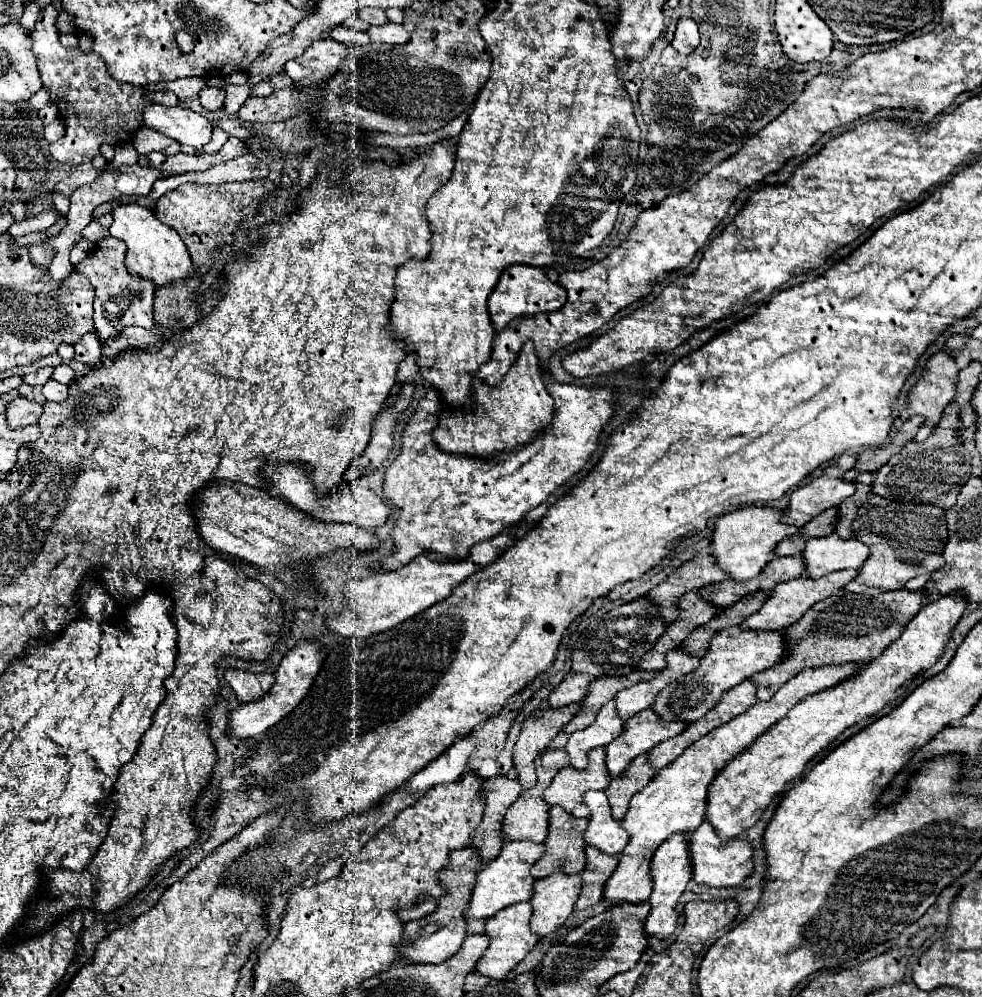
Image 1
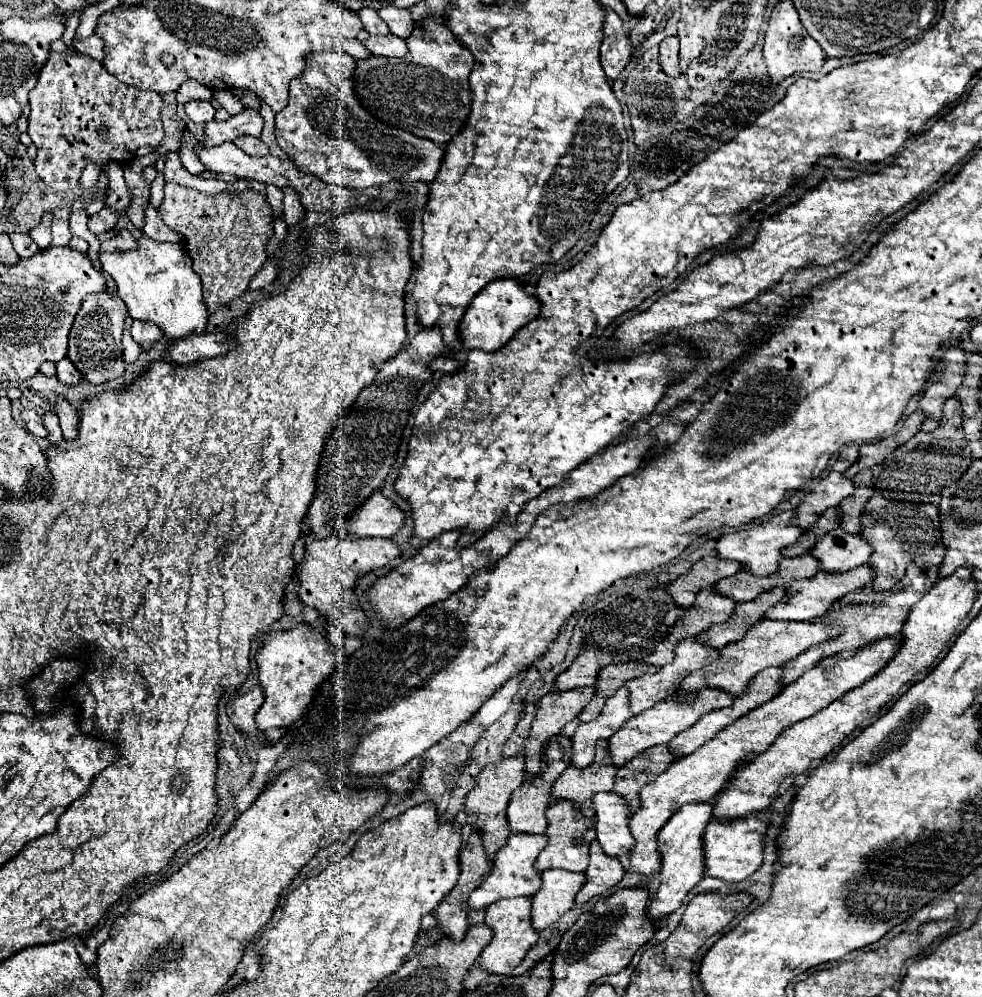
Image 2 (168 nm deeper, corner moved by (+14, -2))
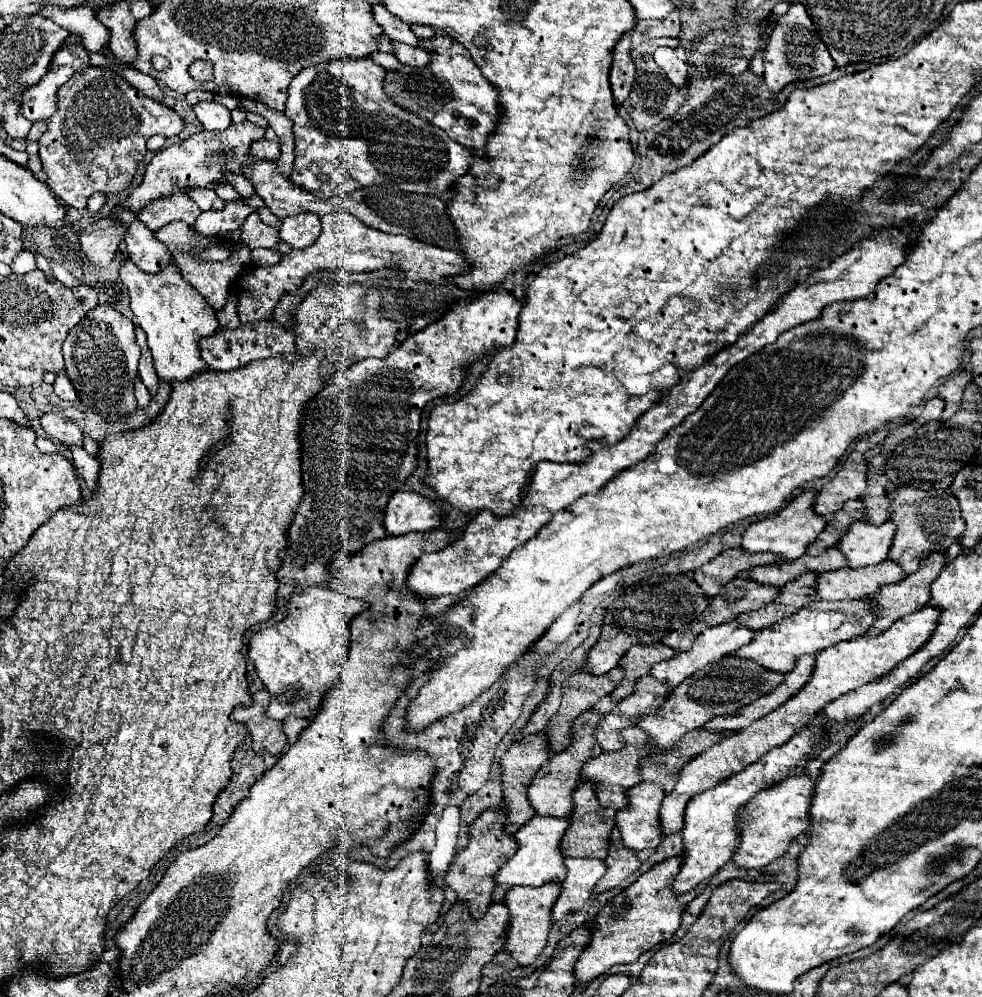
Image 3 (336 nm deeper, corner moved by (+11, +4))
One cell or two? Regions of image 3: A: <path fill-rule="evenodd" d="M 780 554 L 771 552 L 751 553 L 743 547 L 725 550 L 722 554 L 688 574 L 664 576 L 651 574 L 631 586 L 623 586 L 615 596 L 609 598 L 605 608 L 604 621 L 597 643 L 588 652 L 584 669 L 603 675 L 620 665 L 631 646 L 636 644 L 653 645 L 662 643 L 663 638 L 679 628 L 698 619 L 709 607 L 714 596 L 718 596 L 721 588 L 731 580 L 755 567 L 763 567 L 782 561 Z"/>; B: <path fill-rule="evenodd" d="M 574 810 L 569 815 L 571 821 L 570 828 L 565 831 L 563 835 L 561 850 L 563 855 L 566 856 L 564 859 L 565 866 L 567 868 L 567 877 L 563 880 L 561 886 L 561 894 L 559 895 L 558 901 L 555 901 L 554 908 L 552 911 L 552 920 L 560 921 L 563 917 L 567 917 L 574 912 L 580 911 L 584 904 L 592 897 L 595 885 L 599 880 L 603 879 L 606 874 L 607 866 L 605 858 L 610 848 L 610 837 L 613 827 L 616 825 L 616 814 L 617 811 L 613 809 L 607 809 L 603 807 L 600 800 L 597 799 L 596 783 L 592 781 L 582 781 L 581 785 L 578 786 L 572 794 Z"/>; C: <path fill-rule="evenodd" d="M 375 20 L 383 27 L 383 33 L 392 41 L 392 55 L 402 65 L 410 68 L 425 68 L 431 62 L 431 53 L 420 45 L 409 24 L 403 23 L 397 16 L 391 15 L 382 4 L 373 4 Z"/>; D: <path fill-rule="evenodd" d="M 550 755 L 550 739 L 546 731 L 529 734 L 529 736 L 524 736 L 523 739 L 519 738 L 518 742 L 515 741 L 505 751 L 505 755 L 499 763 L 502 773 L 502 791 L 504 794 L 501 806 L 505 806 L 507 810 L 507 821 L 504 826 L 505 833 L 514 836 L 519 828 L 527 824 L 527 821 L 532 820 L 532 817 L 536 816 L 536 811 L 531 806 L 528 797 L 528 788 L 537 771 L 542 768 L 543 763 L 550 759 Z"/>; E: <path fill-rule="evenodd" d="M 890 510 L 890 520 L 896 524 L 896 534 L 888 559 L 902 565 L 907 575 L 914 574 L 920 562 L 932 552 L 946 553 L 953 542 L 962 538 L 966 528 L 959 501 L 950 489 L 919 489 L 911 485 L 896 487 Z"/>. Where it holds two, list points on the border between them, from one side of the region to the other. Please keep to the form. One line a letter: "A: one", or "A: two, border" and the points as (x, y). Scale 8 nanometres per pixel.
A: two, border (694, 572), (694, 581), (711, 599)
B: two, border (566, 857), (595, 857), (604, 859)
C: two, border (392, 41), (406, 43), (420, 47)
D: one
E: one

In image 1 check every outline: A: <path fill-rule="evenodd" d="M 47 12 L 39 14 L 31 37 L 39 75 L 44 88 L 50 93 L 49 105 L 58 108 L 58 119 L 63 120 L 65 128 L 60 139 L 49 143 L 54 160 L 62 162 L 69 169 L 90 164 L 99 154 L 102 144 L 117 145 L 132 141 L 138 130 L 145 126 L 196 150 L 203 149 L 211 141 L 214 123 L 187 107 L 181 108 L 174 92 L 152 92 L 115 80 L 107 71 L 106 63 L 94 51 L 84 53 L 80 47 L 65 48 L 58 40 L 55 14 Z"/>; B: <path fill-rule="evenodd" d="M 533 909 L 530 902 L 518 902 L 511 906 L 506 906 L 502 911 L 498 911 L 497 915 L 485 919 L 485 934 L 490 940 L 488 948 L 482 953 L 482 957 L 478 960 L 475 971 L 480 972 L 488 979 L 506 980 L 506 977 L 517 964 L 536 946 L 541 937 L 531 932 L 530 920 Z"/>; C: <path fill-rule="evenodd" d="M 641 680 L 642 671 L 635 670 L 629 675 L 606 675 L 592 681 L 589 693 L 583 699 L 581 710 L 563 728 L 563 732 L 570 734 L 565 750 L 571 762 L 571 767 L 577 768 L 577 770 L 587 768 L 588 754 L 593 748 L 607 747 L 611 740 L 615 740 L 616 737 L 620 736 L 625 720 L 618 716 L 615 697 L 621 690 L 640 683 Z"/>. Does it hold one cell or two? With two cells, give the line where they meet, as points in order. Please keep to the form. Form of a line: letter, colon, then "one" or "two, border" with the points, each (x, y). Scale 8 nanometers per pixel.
A: two, border (177, 105), (168, 106), (160, 103), (150, 103), (142, 111), (142, 120), (147, 125)
B: one
C: two, border (614, 699), (610, 699), (599, 710), (596, 718), (586, 727), (570, 734)

